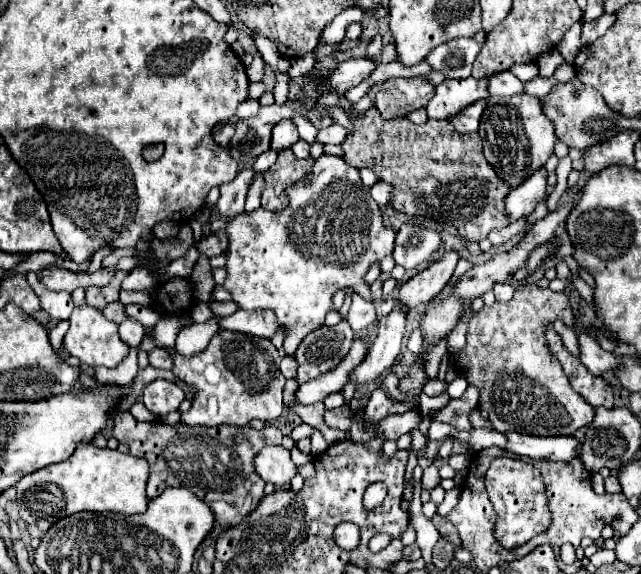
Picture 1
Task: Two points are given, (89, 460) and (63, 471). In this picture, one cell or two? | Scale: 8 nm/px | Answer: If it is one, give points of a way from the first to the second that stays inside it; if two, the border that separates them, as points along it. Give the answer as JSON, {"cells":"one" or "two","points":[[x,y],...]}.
{"cells":"one","points":[[77,466]]}

